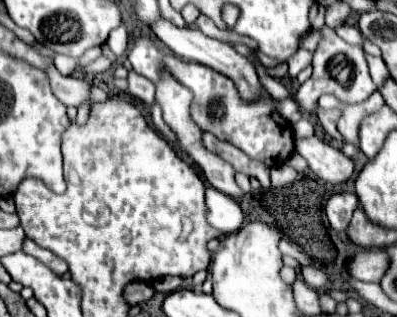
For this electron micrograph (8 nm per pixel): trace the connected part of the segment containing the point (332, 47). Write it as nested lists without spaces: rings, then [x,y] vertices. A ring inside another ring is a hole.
[[[329,27],[323,29],[323,37],[319,41],[319,47],[315,49],[315,55],[313,55],[313,75],[309,81],[305,81],[299,91],[297,91],[297,97],[295,101],[309,113],[317,113],[325,133],[329,133],[335,141],[343,141],[343,137],[337,133],[337,119],[339,119],[339,111],[319,111],[317,107],[317,99],[323,95],[323,93],[331,93],[335,95],[341,103],[363,103],[365,99],[369,99],[369,95],[373,95],[377,91],[377,85],[371,81],[371,75],[367,71],[367,63],[365,63],[365,57],[363,57],[363,51],[359,47],[353,47],[353,45],[347,45],[341,37],[337,37],[337,33]],[[347,73],[347,79],[349,79],[349,87],[345,87],[345,81],[337,81],[339,75]]]

